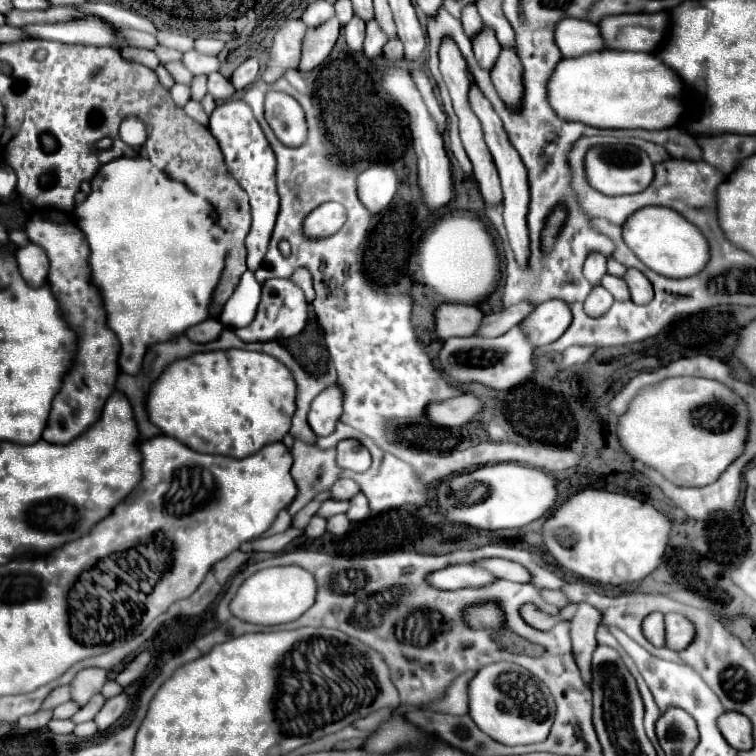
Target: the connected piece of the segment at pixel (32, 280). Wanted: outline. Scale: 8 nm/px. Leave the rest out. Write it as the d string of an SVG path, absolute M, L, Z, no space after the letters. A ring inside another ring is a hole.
M27 243L17 249L17 265L21 271L21 277L29 287L43 287L47 283L47 273L49 273L49 259L45 251L35 245Z

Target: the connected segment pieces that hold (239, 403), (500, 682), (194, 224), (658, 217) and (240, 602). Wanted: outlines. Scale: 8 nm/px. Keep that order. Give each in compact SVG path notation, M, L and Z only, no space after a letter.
M227 349L227 351L209 351L195 353L185 359L177 359L165 367L155 383L151 383L145 399L145 409L153 425L161 429L161 433L175 437L183 445L191 447L199 453L217 453L231 457L247 457L257 453L263 445L281 441L291 425L293 415L293 395L295 385L291 373L277 359L243 349Z
M507 661L487 665L469 683L469 715L481 731L503 745L529 745L543 741L553 723L553 697L537 677L521 665Z
M157 155L153 159L115 159L103 165L91 181L89 197L75 205L73 217L91 247L91 277L103 295L107 323L121 347L133 349L133 373L139 369L149 345L169 341L209 317L209 301L227 253L225 233L217 225L213 207L185 185L167 177L165 165Z
M649 205L637 209L621 225L621 235L637 259L665 277L691 277L693 273L701 271L705 261L709 261L709 247L703 233L697 227L689 225L689 221L685 221L685 217L681 217L677 211L667 207Z
M287 565L287 567L271 567L253 573L249 579L241 583L237 593L233 595L229 609L237 619L255 625L281 625L299 619L315 601L315 579L309 571Z

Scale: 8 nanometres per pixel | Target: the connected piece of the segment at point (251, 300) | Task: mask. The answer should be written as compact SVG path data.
M245 271L239 285L233 291L233 295L225 303L225 307L219 315L219 321L231 329L249 325L255 317L259 297L261 297L261 285L257 283L257 279L251 271Z

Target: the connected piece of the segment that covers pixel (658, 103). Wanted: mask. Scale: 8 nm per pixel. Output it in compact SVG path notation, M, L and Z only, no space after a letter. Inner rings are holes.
M595 51L561 59L549 81L547 101L563 121L579 121L599 129L669 129L685 113L685 85L651 53Z

